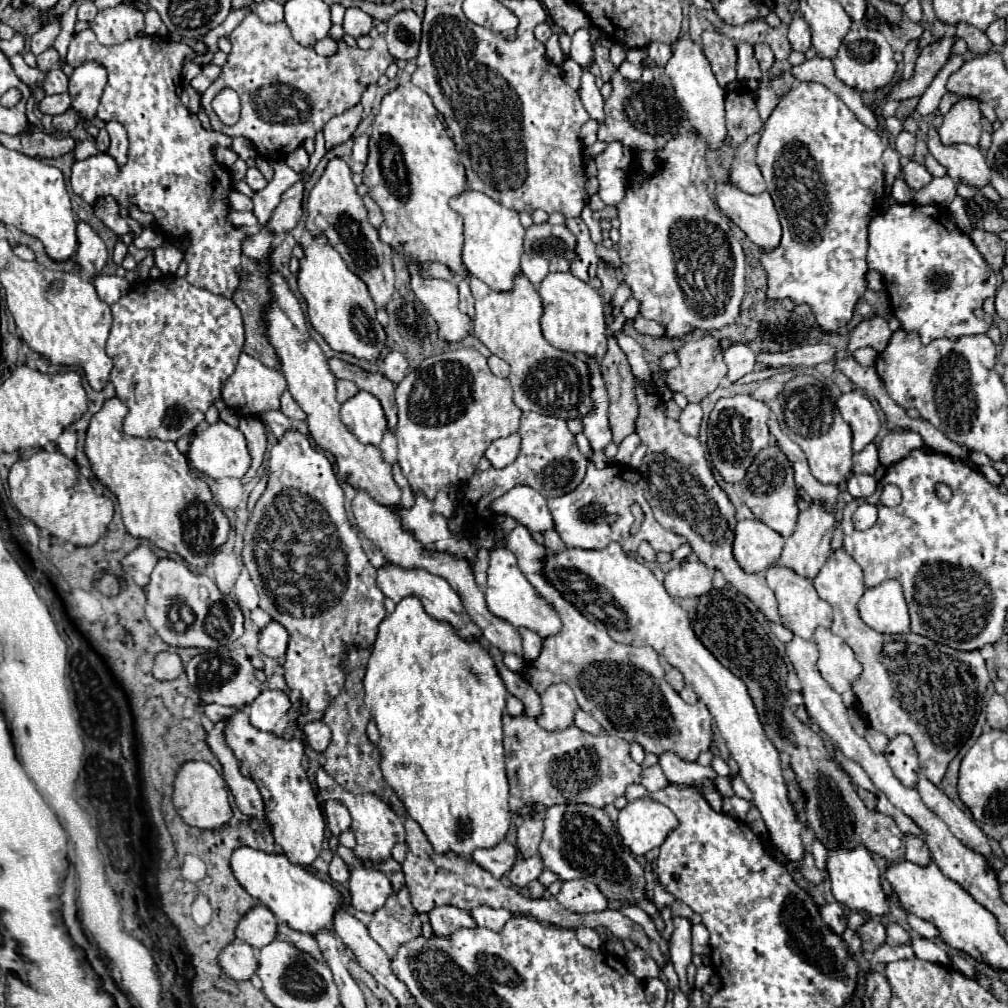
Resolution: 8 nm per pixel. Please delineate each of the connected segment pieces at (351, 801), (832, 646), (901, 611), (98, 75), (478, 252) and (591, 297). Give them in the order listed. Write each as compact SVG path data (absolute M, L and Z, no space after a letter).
M319 768L315 772L315 784L317 784L317 792L319 792L321 798L335 798L349 810L349 814L353 818L351 830L355 832L355 838L357 838L357 846L353 848L355 856L359 860L371 860L371 862L385 862L385 860L389 860L391 858L391 848L397 842L405 840L403 824L395 816L395 812L381 798L377 798L375 794L361 794L361 796L357 796L357 794L351 794L351 792L343 790L323 768Z
M817 628L815 644L819 648L817 670L825 682L839 694L851 690L853 680L861 674L861 664L855 660L853 650L827 628Z
M885 580L879 586L867 588L859 604L861 620L881 634L909 632L909 612L897 580Z
M87 62L75 68L73 76L69 78L71 108L77 110L83 120L91 120L95 116L105 82L107 82L107 72L97 62Z
M465 190L457 198L451 198L449 206L463 218L465 242L461 260L467 272L471 276L475 274L493 290L499 292L511 290L515 274L521 272L519 258L523 254L523 236L525 236L525 228L519 224L519 214L491 200L487 194L475 190Z
M551 272L541 282L539 296L543 300L541 330L549 344L565 352L585 352L589 356L597 354L599 358L605 356L607 340L603 334L603 300L595 288L591 288L571 272Z

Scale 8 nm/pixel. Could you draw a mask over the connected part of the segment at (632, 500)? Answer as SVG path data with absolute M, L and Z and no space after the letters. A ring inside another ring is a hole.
M591 462L587 466L587 474L583 478L583 482L571 490L565 496L559 498L549 498L547 500L547 508L553 516L555 522L555 532L559 534L559 538L565 542L567 548L585 548L585 550L601 550L605 548L611 540L619 542L623 546L625 552L637 552L639 544L643 540L647 540L653 550L657 552L673 552L677 550L681 544L685 544L687 540L683 536L675 536L673 532L665 530L655 518L653 512L643 496L643 488L645 482L641 478L641 474L629 466L615 466L609 464L603 470L597 470ZM631 504L639 504L645 512L645 520L643 526L637 534L631 534L631 524L633 524L633 514L631 514ZM597 510L601 510L603 514L597 514Z

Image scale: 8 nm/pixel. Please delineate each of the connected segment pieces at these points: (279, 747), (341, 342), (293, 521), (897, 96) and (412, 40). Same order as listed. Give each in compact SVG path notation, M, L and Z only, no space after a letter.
M201 704L201 710L213 722L229 718L225 728L225 740L231 746L235 758L239 760L241 774L257 784L265 800L265 816L271 824L275 844L283 848L283 854L289 858L291 864L311 866L321 852L321 844L325 838L325 818L317 802L315 790L311 788L303 768L303 742L295 738L285 740L253 728L241 708Z
M315 236L309 246L301 246L305 256L299 260L299 292L307 302L307 314L311 326L325 338L325 342L335 352L347 352L357 358L367 358L375 362L385 348L385 330L375 320L375 302L371 300L371 294L349 270L341 254L329 246L327 238Z
M289 430L273 448L271 448L271 454L269 454L269 480L267 480L267 488L263 492L263 496L257 500L253 512L251 512L251 518L247 522L247 528L245 528L245 546L243 546L243 564L249 568L249 574L251 574L251 580L255 582L257 586L257 592L259 592L259 608L263 608L275 622L279 622L281 626L285 626L285 630L289 632L289 646L287 646L287 652L285 652L285 662L283 662L283 670L285 670L285 682L291 690L299 690L301 694L301 708L299 708L299 718L295 720L295 724L303 726L311 720L321 720L327 706L331 704L331 700L341 692L343 688L343 682L345 682L345 672L341 670L341 660L343 656L347 654L347 650L351 648L371 648L373 642L375 642L375 636L377 636L377 626L379 622L387 616L385 608L383 608L383 592L377 588L375 584L375 568L371 566L363 546L361 546L361 540L357 536L357 532L351 528L349 520L347 520L347 514L345 514L345 494L335 478L335 472L333 472L333 466L331 462L325 458L325 454L319 454L309 438L297 430Z
M941 38L941 40L925 46L917 58L913 78L911 80L899 80L891 88L891 92L881 100L881 104L877 106L877 114L881 112L881 108L887 100L907 100L913 96L921 96L927 90L927 86L931 84L931 80L935 78L935 74L943 68L947 58L951 56L953 42L955 42L953 38Z
M401 10L387 20L385 42L395 60L413 60L419 54L421 18L413 10Z

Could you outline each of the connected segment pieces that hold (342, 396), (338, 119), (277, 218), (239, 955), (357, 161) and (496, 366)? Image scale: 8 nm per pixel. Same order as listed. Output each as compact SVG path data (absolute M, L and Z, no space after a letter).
M337 380L337 400L339 400L339 402L349 400L349 398L355 396L357 392L359 392L359 388L357 388L353 382L349 382L349 380Z
M357 104L353 106L353 110L345 110L345 114L337 114L325 124L323 132L325 132L327 148L333 148L335 144L341 144L351 138L351 134L355 132L361 120L361 112L363 112L363 106Z
M299 180L289 190L285 190L277 210L273 210L273 214L267 222L269 230L273 230L275 234L281 234L281 232L289 232L291 228L295 228L301 218L301 212L303 212L301 198L303 198L303 180Z
M233 940L227 944L219 954L219 966L221 970L235 982L249 980L257 970L257 958L255 950L241 940Z
M361 134L359 138L353 140L353 150L351 150L351 170L355 172L361 172L361 166L365 166L367 162L367 144L369 144L369 136L367 134Z
M495 354L489 358L489 368L495 376L507 376L509 374L509 364L505 360L501 360L499 356L495 356Z

